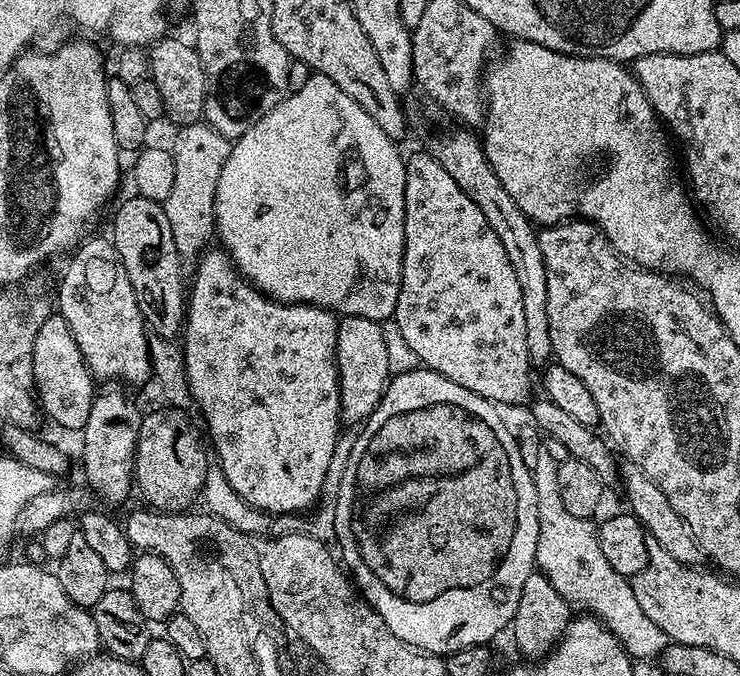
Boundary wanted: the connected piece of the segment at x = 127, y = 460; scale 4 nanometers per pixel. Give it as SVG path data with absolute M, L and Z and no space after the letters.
M106 386L102 392L95 393L90 406L90 418L86 418L86 426L82 429L84 436L84 476L88 479L87 487L97 492L108 504L120 504L131 492L134 492L134 469L136 467L136 443L140 437L140 421L142 412L127 396L120 386Z

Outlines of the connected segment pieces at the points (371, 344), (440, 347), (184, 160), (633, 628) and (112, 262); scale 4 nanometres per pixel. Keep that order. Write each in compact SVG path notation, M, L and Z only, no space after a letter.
M345 316L336 328L336 369L339 372L340 417L345 425L361 425L377 408L391 372L386 344L377 320Z
M427 151L407 157L406 194L404 195L404 257L402 282L394 319L417 354L423 367L466 386L474 394L497 406L520 404L528 396L530 361L526 350L526 321L522 314L522 289L514 278L514 266L506 258L498 234L490 230L482 210L462 194L462 186L442 170Z
M197 122L183 125L177 132L173 144L170 144L170 151L174 160L174 181L170 194L163 202L164 213L167 222L170 223L171 233L174 237L175 249L180 256L180 269L186 276L193 275L201 254L207 249L206 245L210 236L215 233L215 203L218 178L221 176L222 166L229 157L231 141L209 127L207 123Z
M536 448L536 461L530 464L534 494L538 506L539 536L536 547L537 567L550 578L554 588L573 607L595 616L620 639L624 651L633 658L639 656L659 657L670 643L664 631L659 630L650 617L638 606L638 598L629 577L611 568L596 541L597 525L592 520L574 518L558 495L558 464L546 450Z
M111 239L87 240L71 253L72 261L60 280L58 314L66 318L70 334L74 334L74 342L78 342L78 350L82 350L82 358L97 381L119 382L124 386L149 383L152 375L152 363L148 357L149 333L134 298L134 286L130 286L130 278L126 278L126 266L122 266Z

